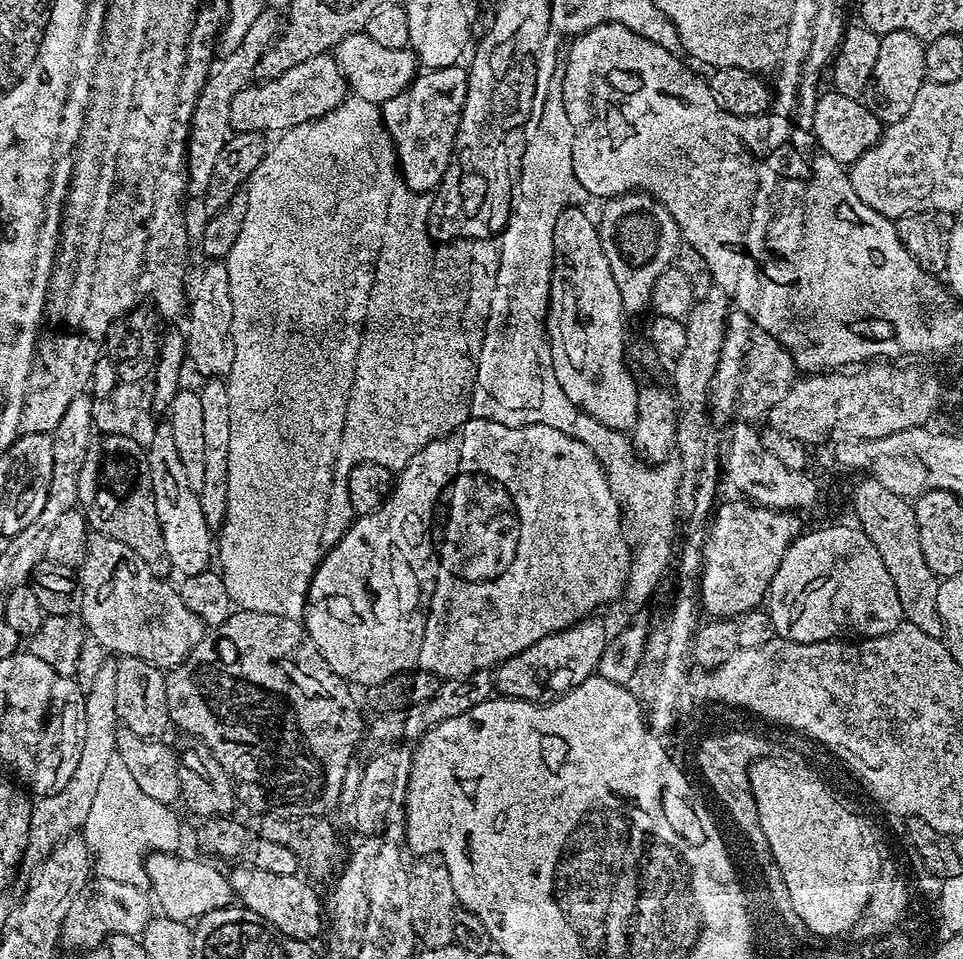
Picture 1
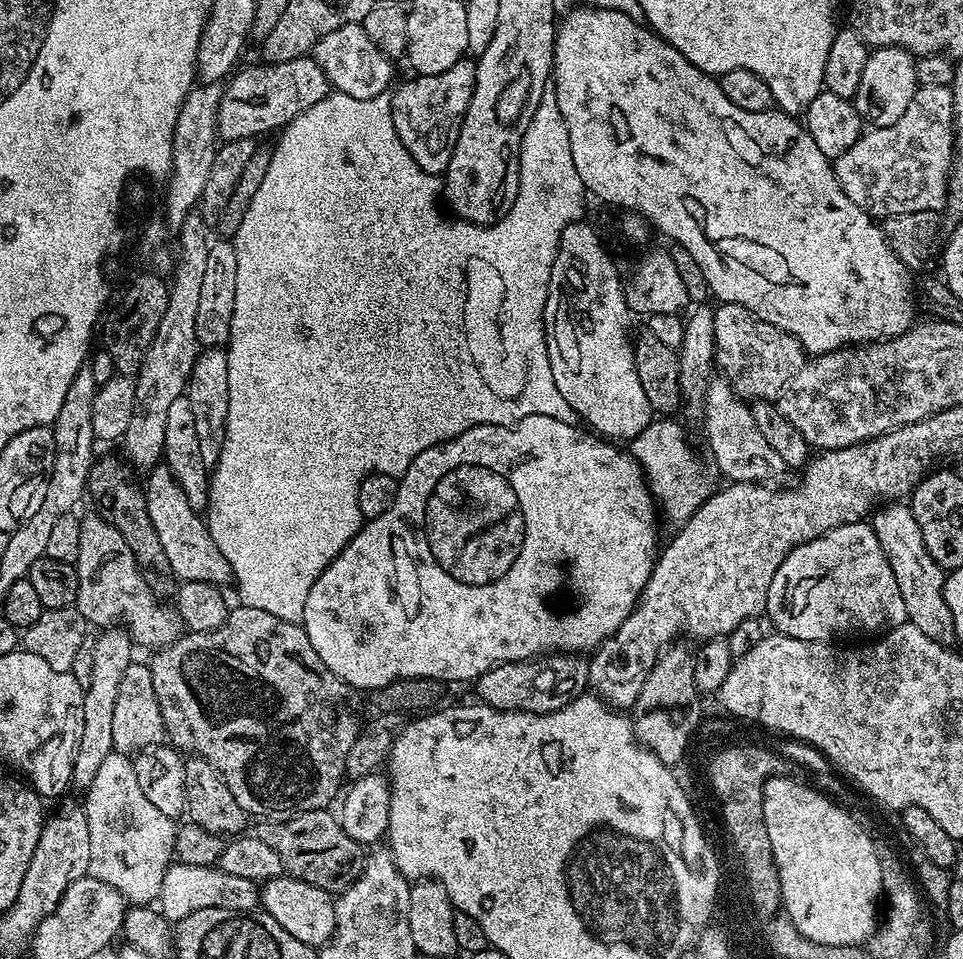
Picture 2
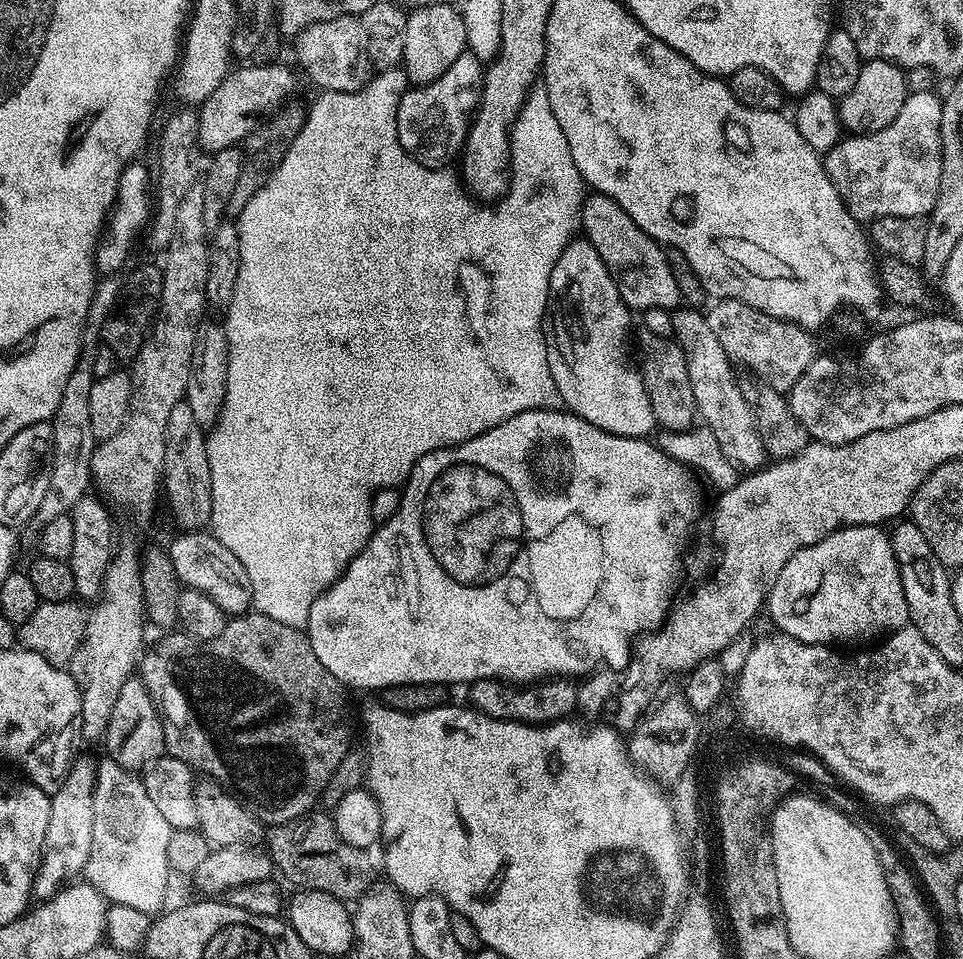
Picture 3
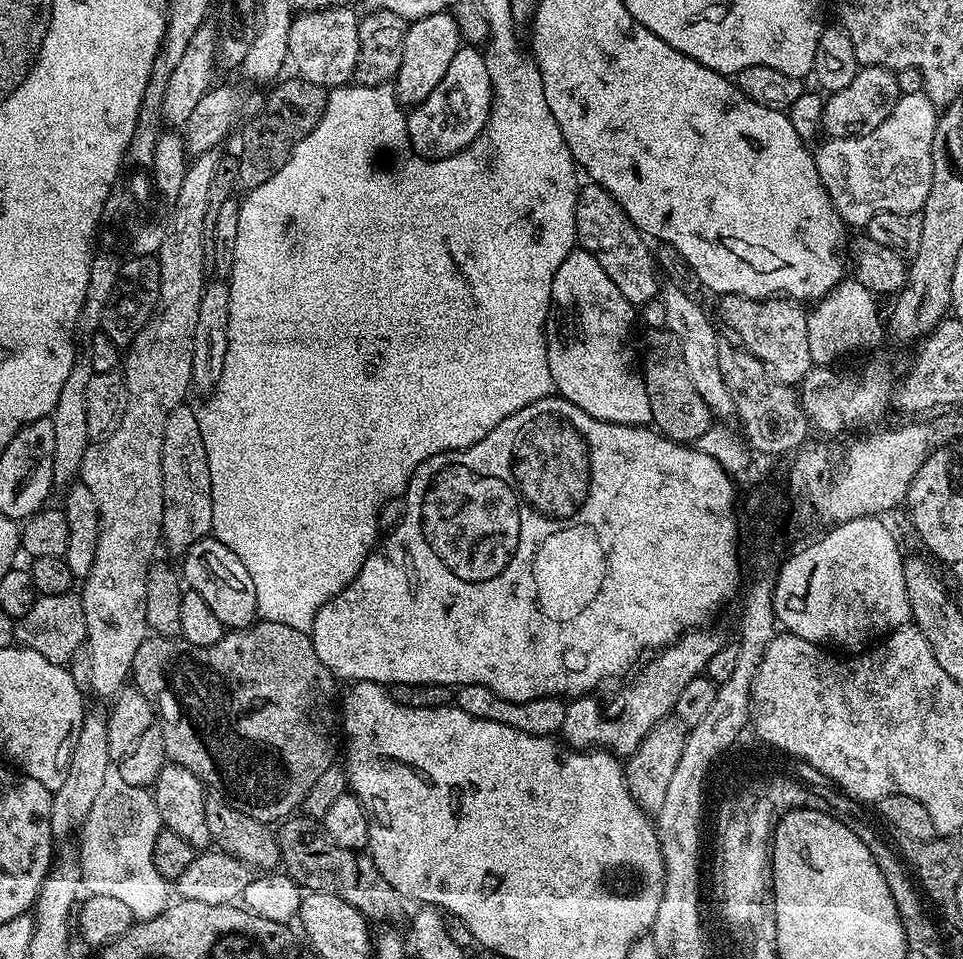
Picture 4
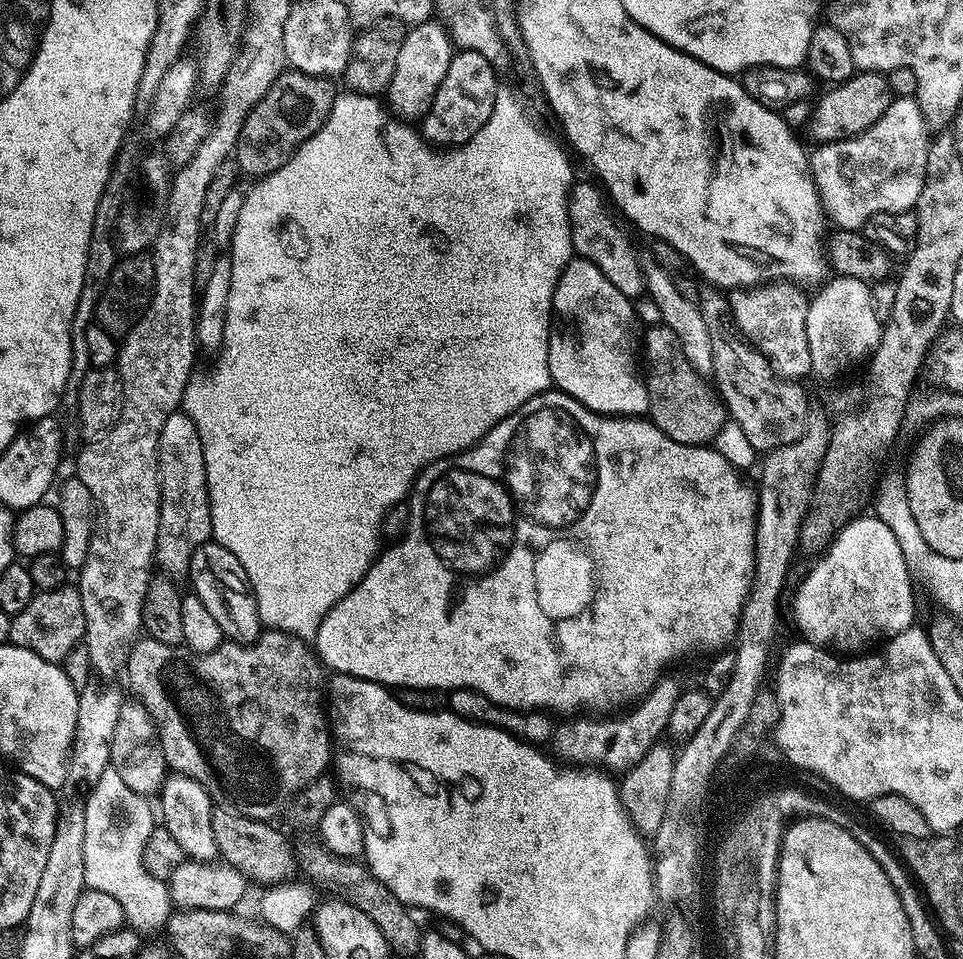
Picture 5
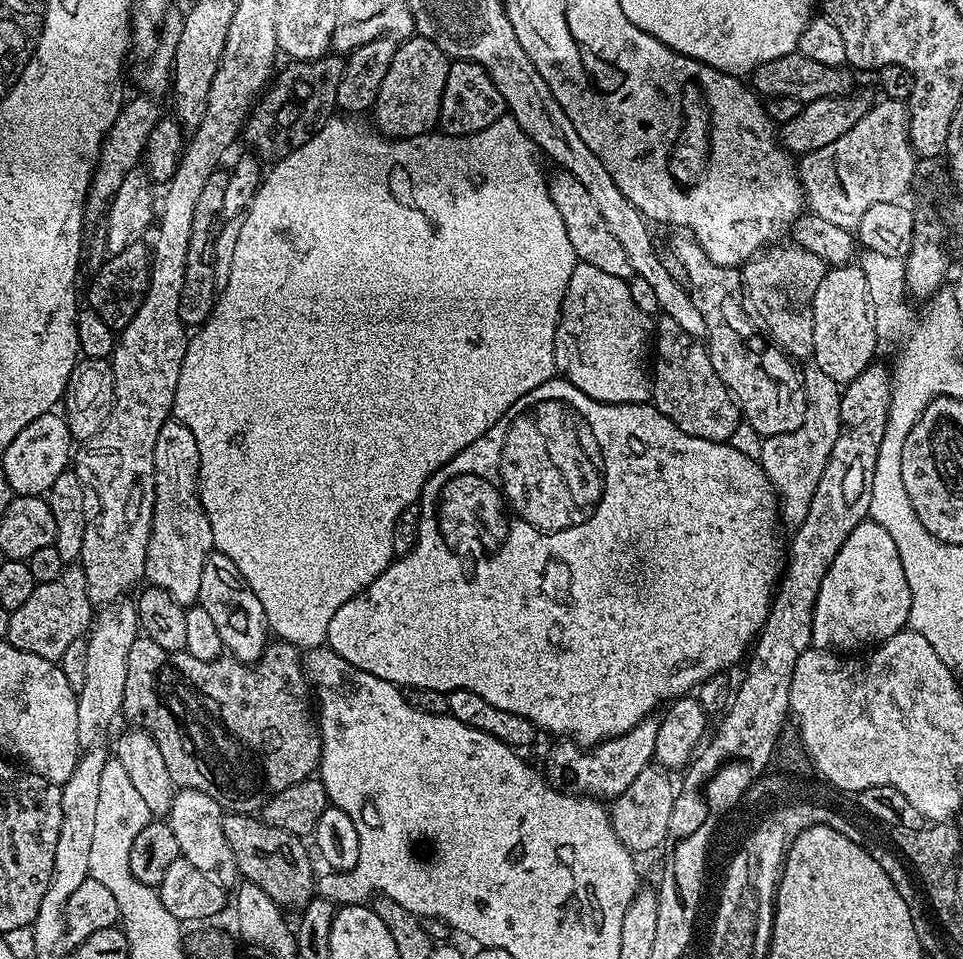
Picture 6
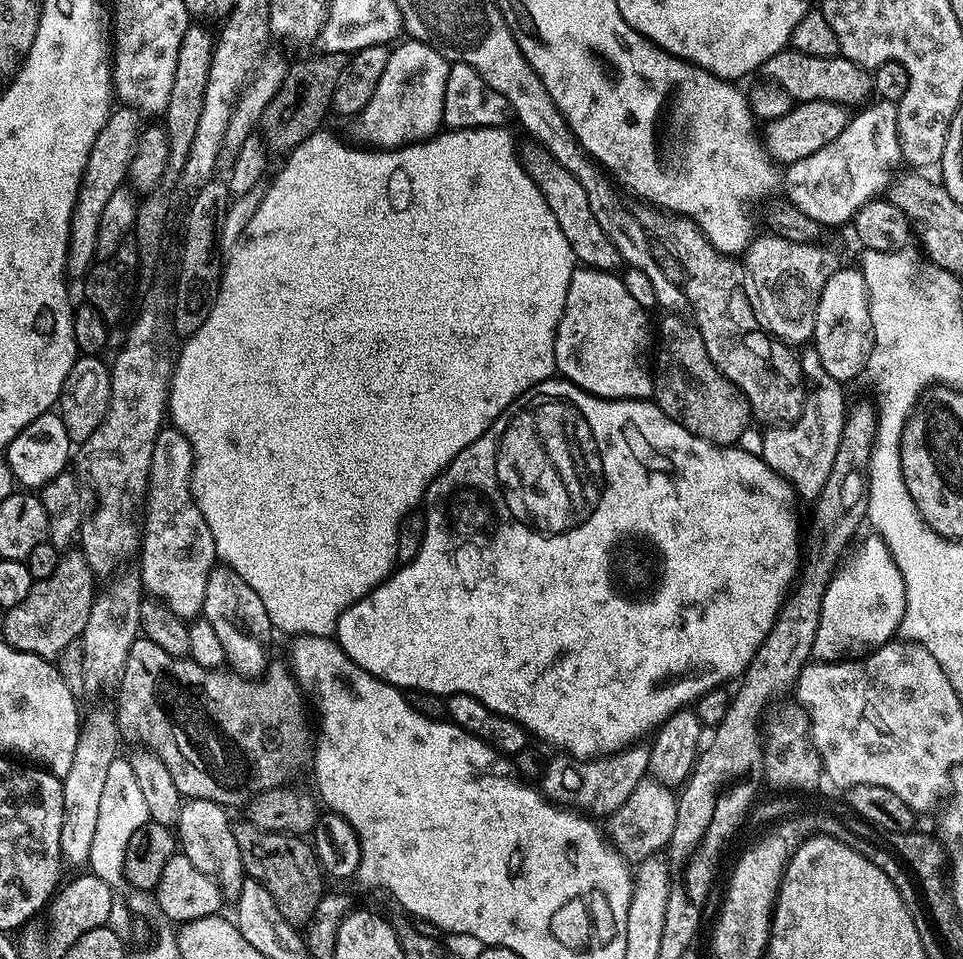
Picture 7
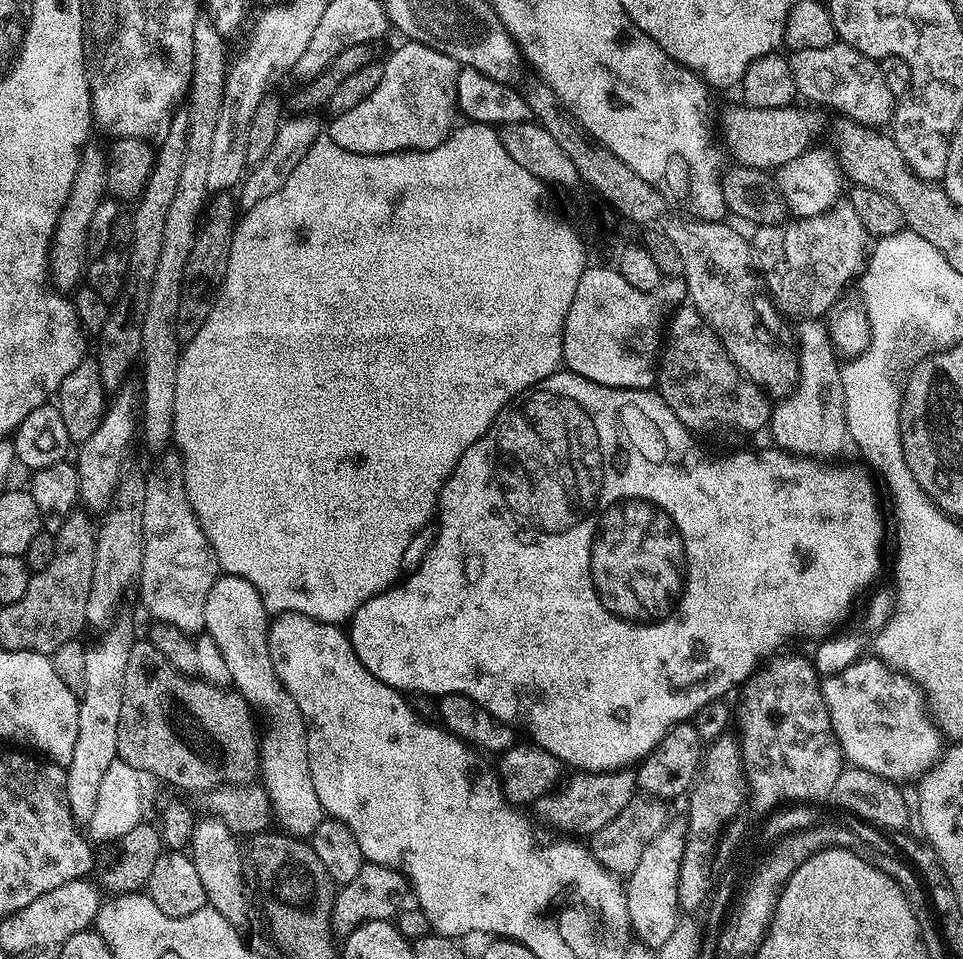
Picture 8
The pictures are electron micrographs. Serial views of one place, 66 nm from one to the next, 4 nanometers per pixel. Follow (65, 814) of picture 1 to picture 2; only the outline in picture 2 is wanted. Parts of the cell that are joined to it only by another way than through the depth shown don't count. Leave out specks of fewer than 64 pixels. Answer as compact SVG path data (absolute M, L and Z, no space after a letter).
M113 626L99 633L100 637L92 640L94 646L94 670L90 674L90 686L84 689L84 709L82 710L82 730L76 747L76 761L72 778L75 787L86 790L90 782L94 782L94 774L98 774L98 766L102 766L106 754L114 751L114 701L118 698L118 686L122 682L122 674L126 674L126 666L134 663L134 645L131 636L119 627Z

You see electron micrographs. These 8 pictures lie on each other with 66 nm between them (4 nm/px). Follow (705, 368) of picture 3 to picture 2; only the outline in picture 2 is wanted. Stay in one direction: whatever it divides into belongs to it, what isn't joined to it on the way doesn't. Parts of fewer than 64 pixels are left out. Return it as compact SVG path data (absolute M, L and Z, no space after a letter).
M713 378L706 390L702 427L708 435L708 448L713 456L711 459L721 477L729 476L727 479L737 484L750 482L776 486L781 483L779 480L786 475L782 457L770 447L766 438L762 438L755 411L741 400L723 378Z

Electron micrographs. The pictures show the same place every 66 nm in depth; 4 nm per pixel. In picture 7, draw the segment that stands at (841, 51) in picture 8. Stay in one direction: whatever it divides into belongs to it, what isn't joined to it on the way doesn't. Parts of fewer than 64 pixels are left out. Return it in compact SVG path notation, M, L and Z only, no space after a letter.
M785 50L774 54L764 63L762 69L763 75L778 83L788 94L792 96L793 101L803 102L805 100L825 100L845 106L860 106L873 95L873 73L866 70L855 60L845 60L843 56L831 56L830 58L814 58L810 54L802 54L795 50Z

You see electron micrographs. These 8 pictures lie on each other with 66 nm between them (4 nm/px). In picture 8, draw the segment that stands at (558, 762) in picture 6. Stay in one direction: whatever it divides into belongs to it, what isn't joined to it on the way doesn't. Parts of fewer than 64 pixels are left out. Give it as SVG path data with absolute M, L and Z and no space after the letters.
M631 767L618 768L615 772L576 770L568 775L565 775L562 783L553 788L547 796L535 801L534 809L536 808L546 823L561 828L564 831L561 833L573 834L578 838L591 838L602 830L608 822L612 822L622 810L625 810L627 803L638 792L636 773Z

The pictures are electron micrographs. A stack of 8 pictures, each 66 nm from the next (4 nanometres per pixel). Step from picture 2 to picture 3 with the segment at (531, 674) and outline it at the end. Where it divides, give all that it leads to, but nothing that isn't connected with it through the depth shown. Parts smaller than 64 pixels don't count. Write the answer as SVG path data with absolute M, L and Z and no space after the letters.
M545 678L539 682L523 686L515 682L505 682L503 680L474 680L466 688L469 698L472 699L469 700L471 707L475 708L477 712L486 714L490 718L509 720L519 724L553 724L555 720L569 719L578 708L576 702L577 691L577 685L568 678Z

